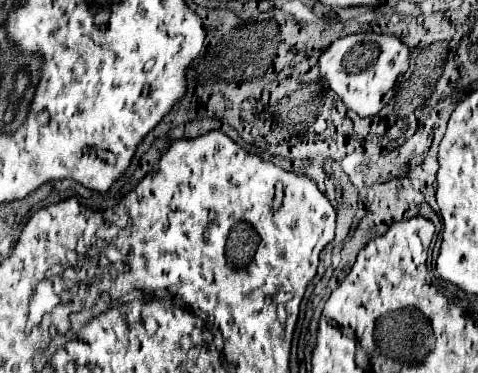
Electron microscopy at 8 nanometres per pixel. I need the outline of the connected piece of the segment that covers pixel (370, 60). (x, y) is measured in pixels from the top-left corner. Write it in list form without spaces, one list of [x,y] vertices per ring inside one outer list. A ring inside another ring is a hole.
[[[359,32],[333,40],[319,56],[319,72],[329,88],[359,116],[377,116],[387,104],[385,96],[409,68],[409,48],[393,34]]]

